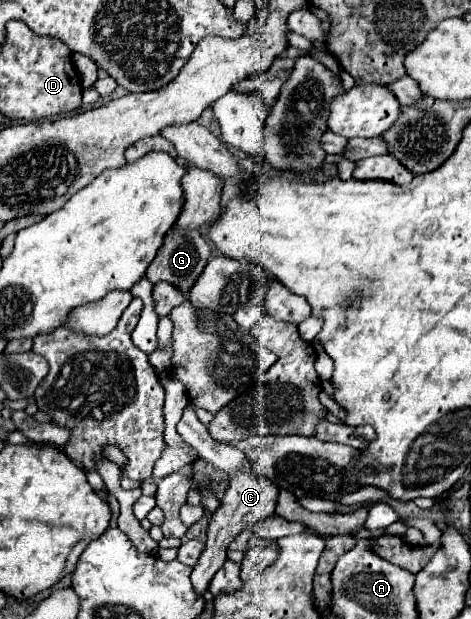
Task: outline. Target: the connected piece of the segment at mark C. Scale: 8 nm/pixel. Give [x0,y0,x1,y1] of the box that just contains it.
[178,402,280,596]

